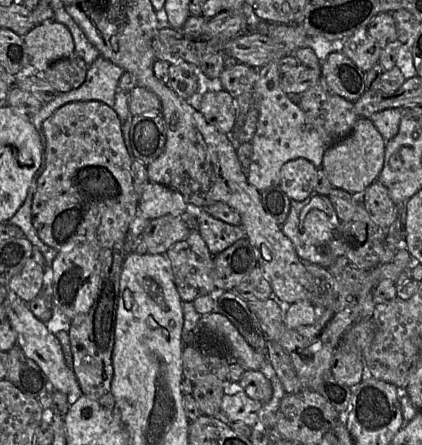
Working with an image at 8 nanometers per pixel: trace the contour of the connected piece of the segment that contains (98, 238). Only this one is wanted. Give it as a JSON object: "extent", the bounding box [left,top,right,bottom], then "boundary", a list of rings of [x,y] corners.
{"extent":[32,101,138,410],"boundary":[[[80,101],[68,103],[59,109],[57,109],[50,117],[43,122],[43,131],[45,134],[47,155],[46,155],[46,167],[41,174],[37,182],[36,191],[33,195],[32,202],[32,223],[35,227],[40,239],[47,244],[60,251],[60,249],[71,249],[76,245],[92,245],[99,255],[101,263],[101,282],[98,289],[96,299],[91,306],[90,310],[86,314],[79,315],[70,321],[68,335],[70,339],[70,345],[73,356],[73,372],[79,383],[83,395],[89,396],[92,399],[98,401],[104,408],[108,410],[115,409],[115,398],[112,393],[111,383],[114,376],[113,368],[113,349],[115,344],[115,331],[116,331],[116,314],[118,308],[118,302],[120,297],[120,276],[123,267],[124,260],[126,258],[125,243],[127,232],[130,222],[138,214],[138,196],[133,187],[133,178],[131,173],[132,160],[128,156],[126,147],[124,145],[121,121],[118,114],[112,107],[109,107],[101,101]]]}

